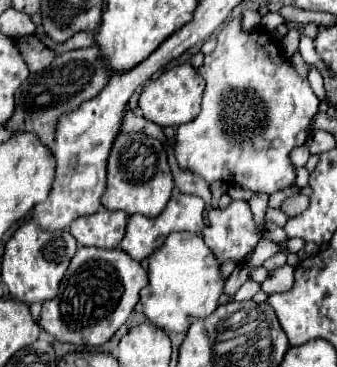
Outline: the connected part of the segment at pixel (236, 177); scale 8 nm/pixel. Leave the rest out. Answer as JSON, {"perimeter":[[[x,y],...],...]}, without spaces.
{"perimeter":[[[230,20],[218,34],[218,44],[216,44],[216,50],[212,54],[208,54],[204,58],[204,64],[198,68],[200,76],[206,80],[206,90],[204,90],[204,100],[202,100],[202,112],[196,116],[196,120],[188,122],[188,124],[182,124],[178,126],[178,132],[176,132],[176,144],[174,144],[174,154],[176,154],[176,160],[182,168],[186,170],[192,170],[196,174],[200,174],[204,180],[208,182],[214,182],[214,180],[222,180],[222,182],[234,182],[234,184],[240,184],[252,192],[266,192],[266,194],[272,194],[276,190],[284,190],[288,186],[294,184],[294,178],[296,178],[296,170],[290,162],[290,150],[304,144],[308,140],[308,134],[310,134],[310,124],[312,124],[312,118],[314,114],[318,112],[318,104],[320,100],[316,98],[316,94],[312,92],[310,88],[310,82],[308,78],[300,78],[300,74],[296,72],[296,66],[292,66],[278,50],[276,42],[262,30],[254,30],[254,32],[244,32],[240,28],[240,20]]]}

